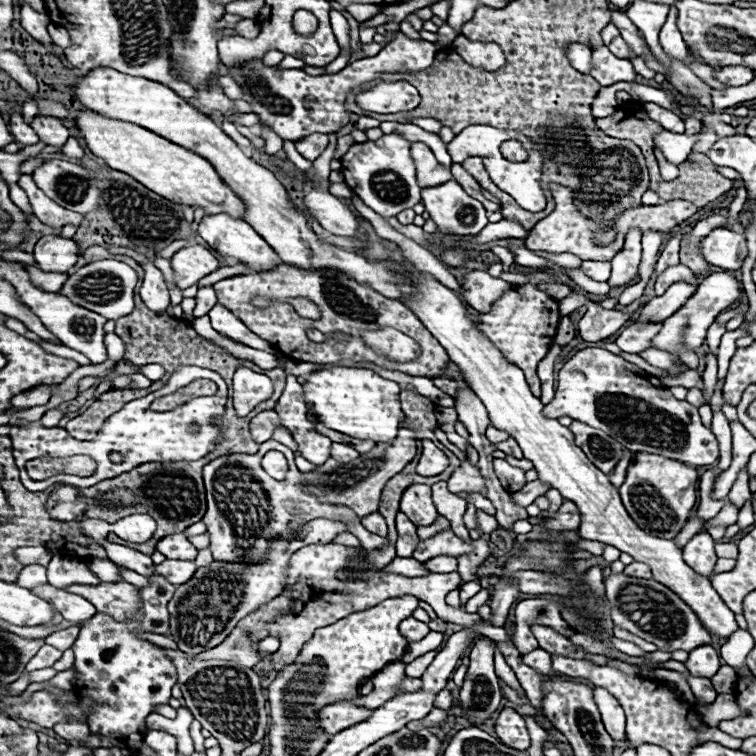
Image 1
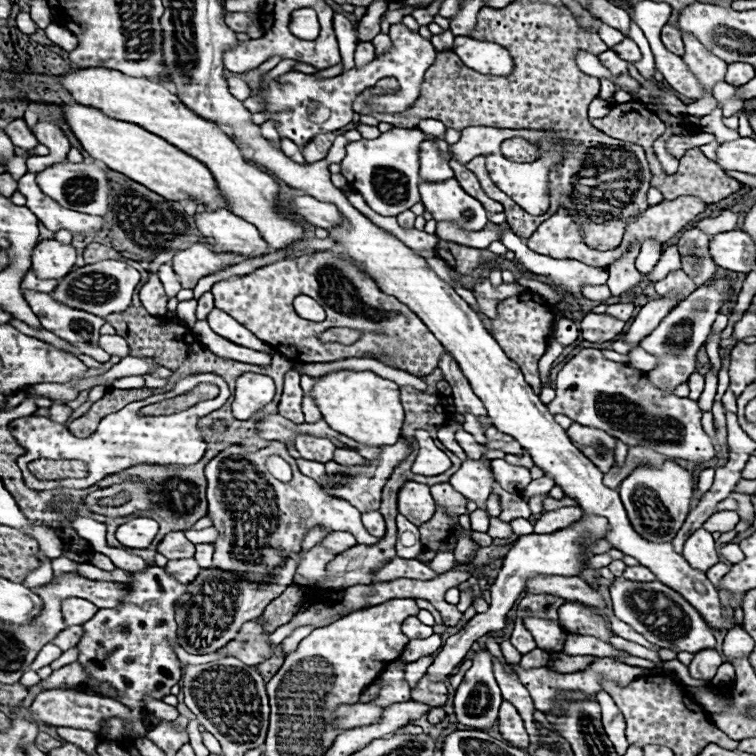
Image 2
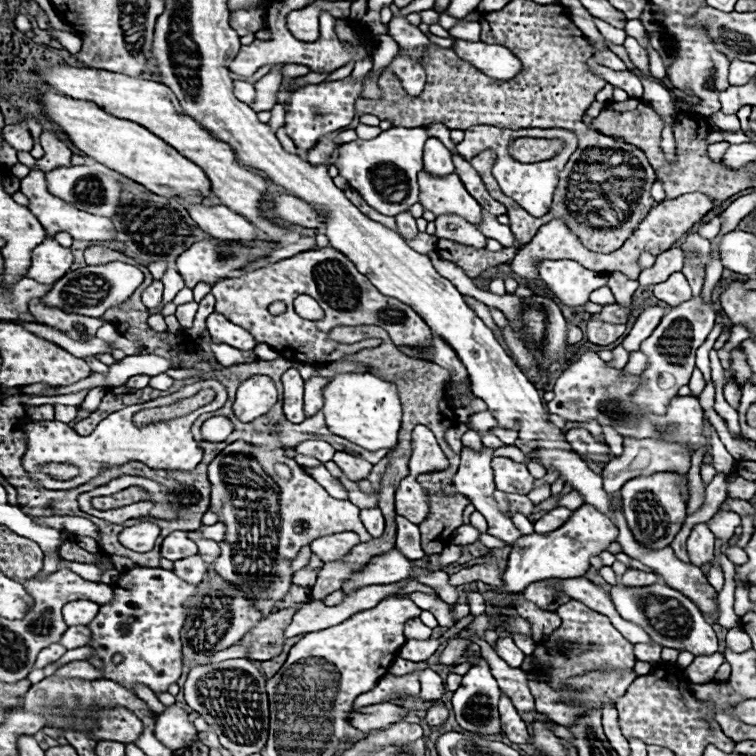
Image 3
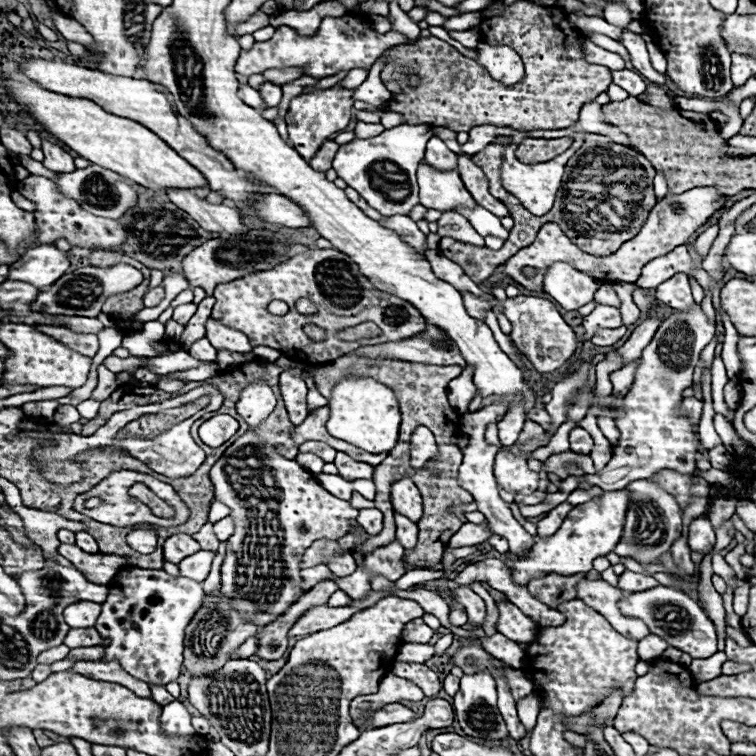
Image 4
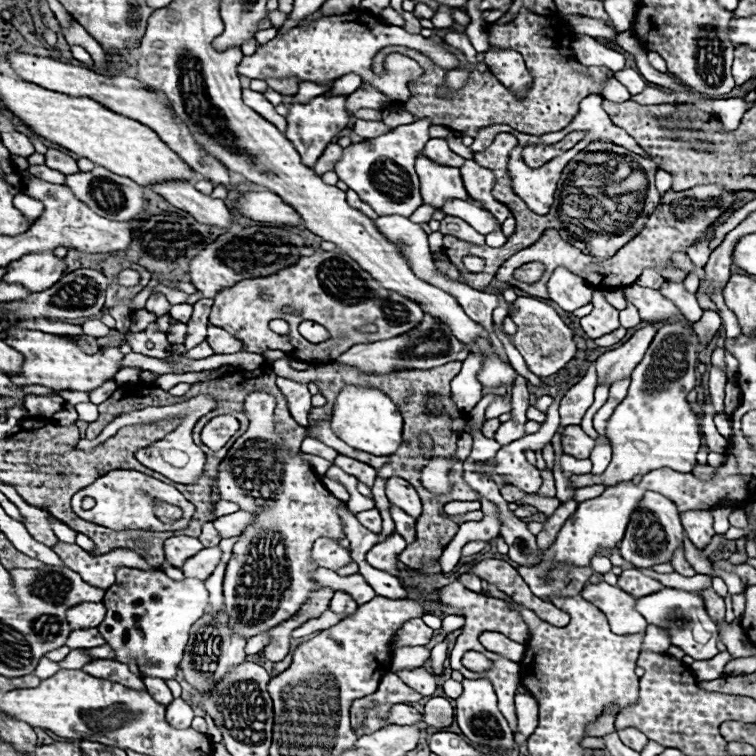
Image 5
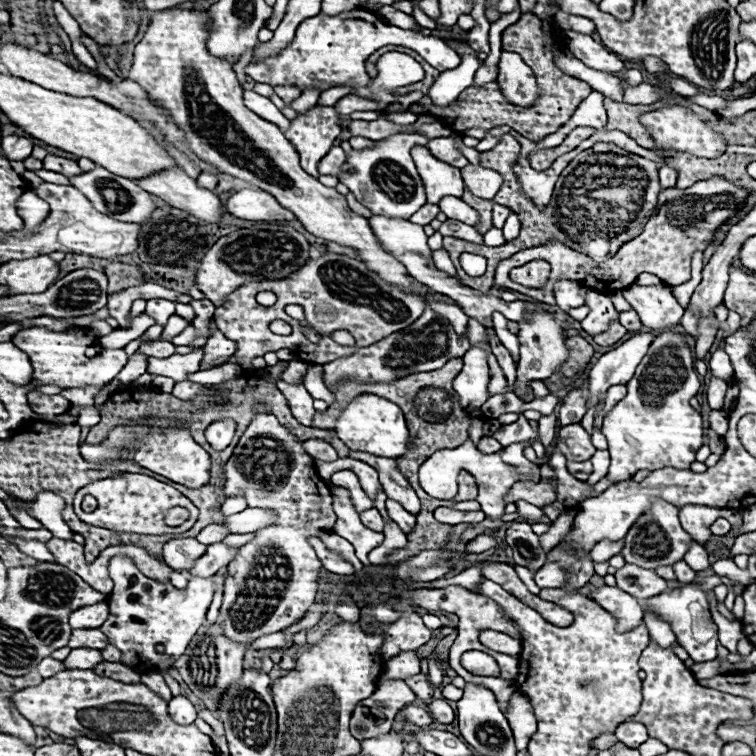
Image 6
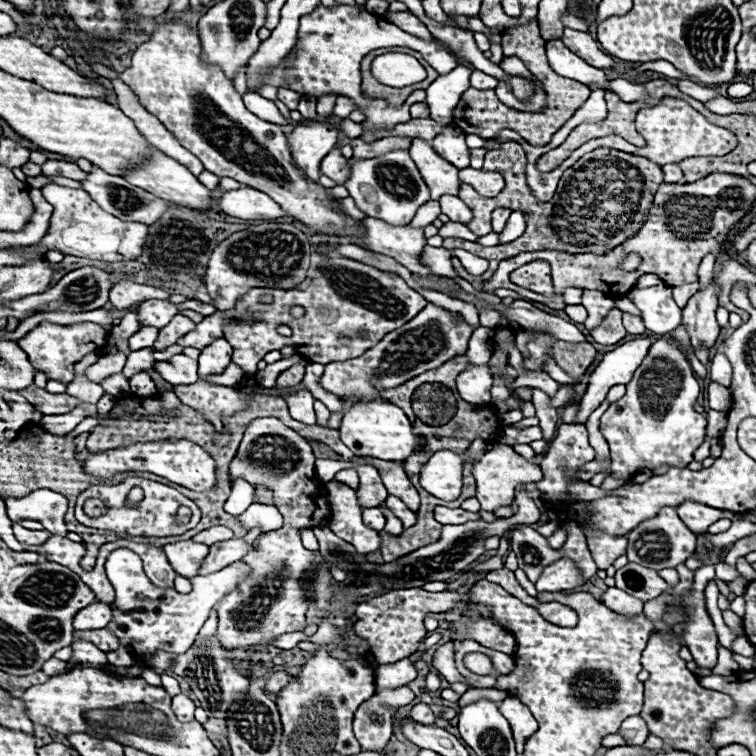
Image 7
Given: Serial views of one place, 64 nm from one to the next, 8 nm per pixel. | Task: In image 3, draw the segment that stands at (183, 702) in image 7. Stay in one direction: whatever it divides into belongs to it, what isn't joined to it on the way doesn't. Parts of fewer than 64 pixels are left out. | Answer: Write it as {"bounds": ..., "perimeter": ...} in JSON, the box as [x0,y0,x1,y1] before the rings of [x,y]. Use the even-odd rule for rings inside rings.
{"bounds":[154,704,196,750],"perimeter":[[[176,704],[168,706],[164,714],[158,716],[154,736],[170,750],[178,750],[184,746],[190,746],[196,738],[196,728],[188,720],[188,714],[184,714]]]}

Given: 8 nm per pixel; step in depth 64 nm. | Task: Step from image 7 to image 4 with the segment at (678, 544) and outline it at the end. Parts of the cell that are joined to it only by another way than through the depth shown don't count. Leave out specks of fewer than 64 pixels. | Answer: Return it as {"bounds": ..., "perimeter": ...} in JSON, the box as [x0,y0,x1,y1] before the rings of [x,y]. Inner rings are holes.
{"bounds":[614,480,682,564],"perimeter":[[[634,480],[626,486],[630,490],[630,504],[626,510],[624,522],[624,538],[614,546],[618,556],[630,556],[638,562],[650,564],[660,558],[660,554],[668,552],[672,542],[682,534],[682,510],[672,494],[662,490],[654,480]]]}

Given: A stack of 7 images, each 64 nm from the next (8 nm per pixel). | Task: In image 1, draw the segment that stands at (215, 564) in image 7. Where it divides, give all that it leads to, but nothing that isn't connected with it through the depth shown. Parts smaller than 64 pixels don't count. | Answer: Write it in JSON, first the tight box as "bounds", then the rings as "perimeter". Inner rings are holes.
{"bounds":[156,560,198,584],"perimeter":[[[164,560],[156,566],[156,572],[172,584],[184,584],[184,580],[188,580],[188,576],[192,576],[196,568],[198,566],[188,560]]]}

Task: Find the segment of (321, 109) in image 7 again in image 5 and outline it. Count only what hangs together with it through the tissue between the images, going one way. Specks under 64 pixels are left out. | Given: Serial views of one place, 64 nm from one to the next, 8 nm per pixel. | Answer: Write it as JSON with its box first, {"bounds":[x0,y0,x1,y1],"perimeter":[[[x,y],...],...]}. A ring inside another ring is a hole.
{"bounds":[330,74,362,94],"perimeter":[[[346,74],[332,86],[330,94],[352,94],[362,84],[362,78],[358,74]]]}

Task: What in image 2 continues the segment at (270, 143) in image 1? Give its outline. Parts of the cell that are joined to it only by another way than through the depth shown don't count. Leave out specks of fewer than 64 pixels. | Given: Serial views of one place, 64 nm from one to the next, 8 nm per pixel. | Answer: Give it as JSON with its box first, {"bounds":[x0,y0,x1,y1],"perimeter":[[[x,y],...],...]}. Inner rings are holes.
{"bounds":[261,120,280,148],"perimeter":[[[268,120],[261,125],[262,135],[270,140],[277,148],[280,148],[280,135],[278,134],[274,120]]]}

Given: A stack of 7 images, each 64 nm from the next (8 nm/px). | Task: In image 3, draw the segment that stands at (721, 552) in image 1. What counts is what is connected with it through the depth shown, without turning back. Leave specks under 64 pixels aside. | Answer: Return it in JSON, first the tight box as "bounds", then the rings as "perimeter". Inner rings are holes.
{"bounds":[724,545,748,565],"perimeter":[[[736,545],[729,547],[724,553],[735,565],[742,565],[748,562],[748,555],[744,549]]]}

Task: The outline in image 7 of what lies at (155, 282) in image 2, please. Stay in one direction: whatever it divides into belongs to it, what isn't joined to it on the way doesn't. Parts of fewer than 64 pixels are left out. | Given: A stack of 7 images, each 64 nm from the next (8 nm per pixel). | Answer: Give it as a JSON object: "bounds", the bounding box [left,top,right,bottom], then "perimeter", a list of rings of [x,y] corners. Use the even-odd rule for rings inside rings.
{"bounds":[138,300,176,328],"perimeter":[[[146,300],[138,308],[138,322],[142,322],[144,326],[164,328],[176,314],[176,304],[170,304],[166,300]]]}

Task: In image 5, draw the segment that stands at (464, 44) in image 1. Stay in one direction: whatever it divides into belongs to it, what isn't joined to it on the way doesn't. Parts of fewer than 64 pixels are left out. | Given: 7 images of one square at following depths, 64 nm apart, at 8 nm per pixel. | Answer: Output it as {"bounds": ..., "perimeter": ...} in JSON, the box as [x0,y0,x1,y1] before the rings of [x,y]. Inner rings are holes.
{"bounds":[484,48,530,92],"perimeter":[[[490,48],[484,52],[484,64],[490,72],[514,92],[524,92],[530,88],[530,72],[524,66],[522,56],[510,48]]]}

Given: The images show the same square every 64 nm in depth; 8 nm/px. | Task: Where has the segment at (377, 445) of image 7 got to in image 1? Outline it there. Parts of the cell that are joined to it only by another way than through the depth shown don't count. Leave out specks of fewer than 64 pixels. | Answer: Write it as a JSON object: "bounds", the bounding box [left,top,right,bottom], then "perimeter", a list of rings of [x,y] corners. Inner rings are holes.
{"bounds":[302,366,400,442],"perimeter":[[[324,366],[306,376],[302,392],[304,400],[314,406],[318,422],[336,432],[380,442],[394,440],[400,428],[400,386],[392,380],[380,378],[374,370],[356,366]]]}

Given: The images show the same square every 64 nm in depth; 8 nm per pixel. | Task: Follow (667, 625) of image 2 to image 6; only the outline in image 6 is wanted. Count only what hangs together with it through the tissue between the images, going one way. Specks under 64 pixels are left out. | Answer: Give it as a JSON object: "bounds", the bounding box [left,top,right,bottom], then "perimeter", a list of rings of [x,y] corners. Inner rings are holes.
{"bounds":[642,586,718,662],"perimeter":[[[684,586],[684,588],[674,588],[674,590],[668,590],[668,592],[662,592],[660,596],[648,598],[642,604],[642,608],[644,608],[644,612],[652,612],[660,620],[664,620],[664,622],[668,622],[672,626],[672,632],[676,634],[676,644],[682,646],[690,654],[690,658],[694,662],[708,662],[708,660],[714,660],[718,656],[716,654],[718,630],[716,630],[716,624],[710,618],[708,598],[706,598],[706,594],[700,588],[696,588],[696,586]],[[700,628],[710,634],[708,642],[698,642],[696,640],[696,630],[700,630]]]}

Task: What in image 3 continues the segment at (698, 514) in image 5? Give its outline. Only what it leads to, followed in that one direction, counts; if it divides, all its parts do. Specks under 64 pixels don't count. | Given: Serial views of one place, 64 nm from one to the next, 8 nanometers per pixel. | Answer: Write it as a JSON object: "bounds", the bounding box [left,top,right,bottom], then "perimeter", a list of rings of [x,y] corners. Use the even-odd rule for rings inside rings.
{"bounds":[686,524,716,568],"perimeter":[[[698,524],[686,540],[686,550],[688,550],[690,562],[700,568],[704,564],[712,564],[714,562],[714,544],[716,544],[716,538],[708,530],[708,526]]]}

